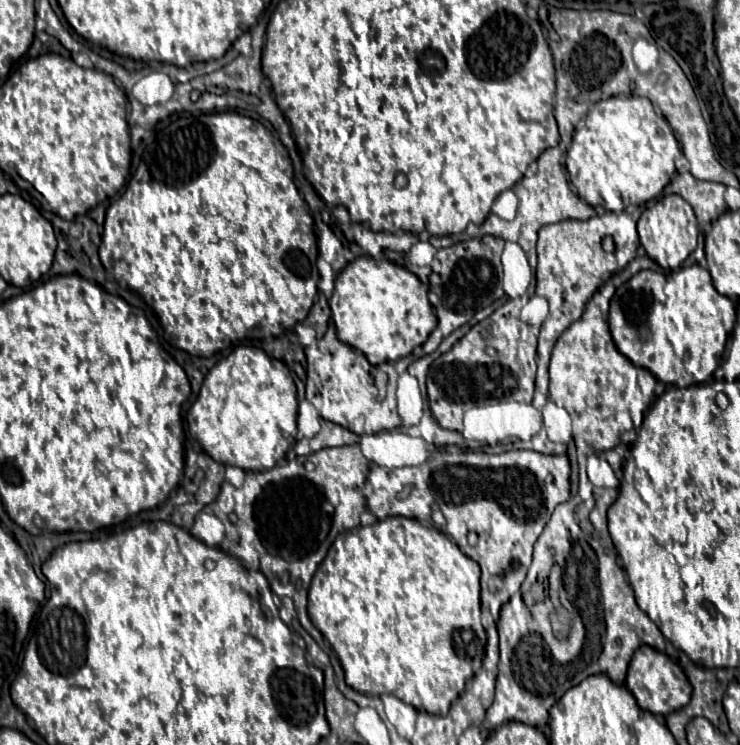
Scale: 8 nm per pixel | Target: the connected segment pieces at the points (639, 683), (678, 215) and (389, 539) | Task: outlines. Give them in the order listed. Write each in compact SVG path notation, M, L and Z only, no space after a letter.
M640 645L634 651L632 663L630 663L628 675L626 675L626 687L628 687L628 691L632 691L638 705L646 711L652 711L652 715L668 715L668 713L684 707L692 695L692 687L684 675L684 671L680 669L680 665L676 665L668 655L656 651L648 645Z
M666 195L648 207L638 219L638 237L646 255L656 261L662 269L676 271L680 263L696 249L696 217L692 207L680 195Z
M386 517L382 521L376 521L374 525L358 527L356 531L346 531L346 533L338 535L338 539L330 547L328 555L320 563L318 571L314 573L314 579L312 579L312 585L308 591L308 615L310 615L312 623L320 629L320 633L330 641L336 655L340 657L340 663L342 663L342 669L346 675L346 683L352 689L366 693L366 695L386 695L388 693L388 695L394 695L400 701L416 707L418 711L426 711L430 715L446 715L452 701L462 693L466 681L482 665L482 659L470 661L472 659L470 645L474 643L474 637L476 637L476 643L478 643L478 639L482 639L482 645L476 645L476 647L482 647L482 649L478 649L478 651L482 651L482 657L484 657L484 647L486 647L486 631L480 623L480 567L476 561L466 557L450 537L446 537L436 527L418 523L416 519Z

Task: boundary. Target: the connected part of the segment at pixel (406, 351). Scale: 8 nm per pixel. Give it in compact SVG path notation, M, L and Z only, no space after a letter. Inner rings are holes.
M358 257L336 277L330 309L338 339L360 349L372 365L396 361L412 353L434 331L438 319L428 301L428 287L402 265L388 259Z

